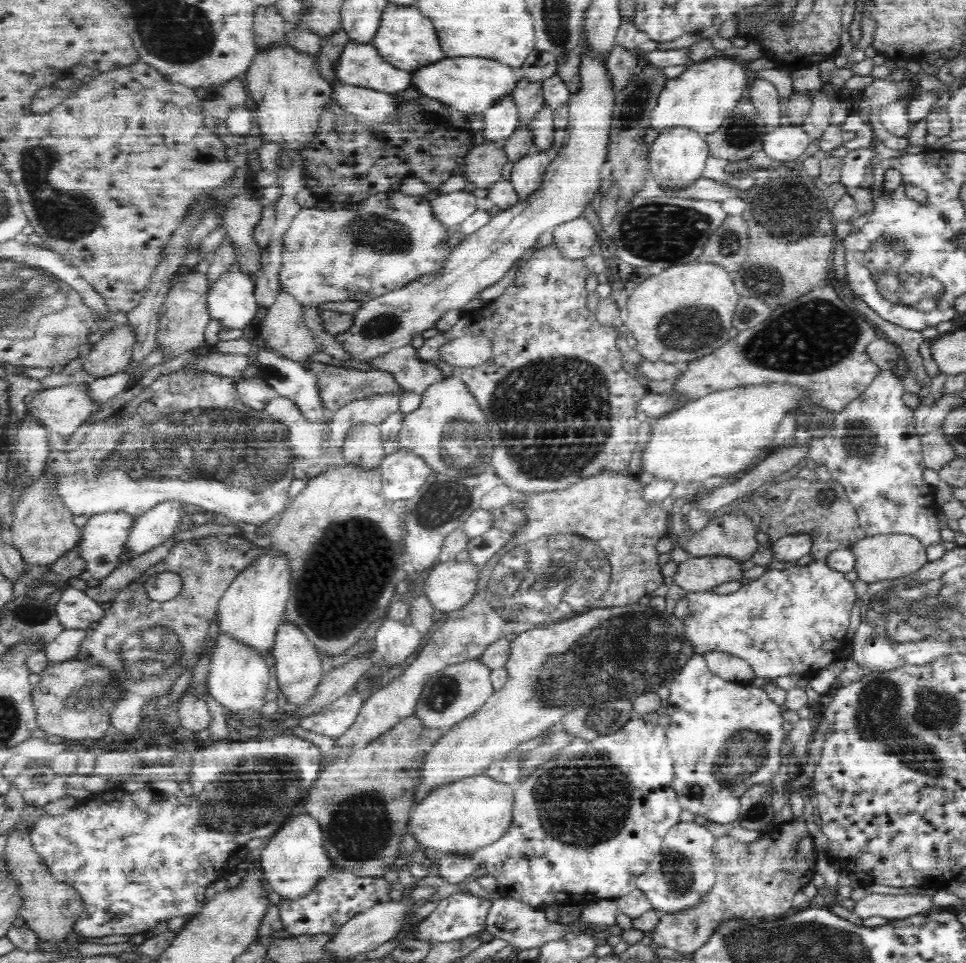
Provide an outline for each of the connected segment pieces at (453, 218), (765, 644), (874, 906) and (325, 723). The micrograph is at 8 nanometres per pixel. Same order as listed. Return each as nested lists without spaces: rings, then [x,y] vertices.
[[[460,190],[438,195],[430,201],[430,204],[437,219],[452,228],[464,222],[478,210],[476,206],[478,197],[475,197],[470,191]]]
[[[812,562],[808,566],[790,567],[785,570],[768,570],[757,579],[752,579],[748,584],[742,585],[740,590],[732,592],[732,594],[716,594],[712,591],[686,593],[674,604],[673,615],[676,618],[682,620],[682,625],[686,627],[686,641],[693,646],[693,651],[696,655],[706,654],[706,652],[727,652],[738,656],[738,658],[744,659],[753,670],[753,676],[756,678],[767,678],[774,680],[778,677],[785,677],[788,675],[803,675],[808,679],[812,677],[820,669],[825,669],[826,666],[832,664],[834,661],[841,659],[841,639],[847,636],[849,630],[851,612],[853,610],[853,604],[855,603],[856,591],[850,581],[848,581],[844,575],[840,576],[840,573],[836,573],[827,566],[827,562]]]
[[[870,892],[856,901],[852,910],[854,917],[872,921],[873,916],[884,918],[908,918],[914,914],[935,910],[928,895],[884,895]]]
[[[352,691],[331,702],[324,710],[300,718],[298,724],[304,730],[337,739],[356,720],[363,703],[364,698]]]

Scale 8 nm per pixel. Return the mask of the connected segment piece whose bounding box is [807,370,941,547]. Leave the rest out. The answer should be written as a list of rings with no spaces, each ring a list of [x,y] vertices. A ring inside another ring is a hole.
[[[880,370],[870,386],[854,398],[842,412],[835,413],[832,428],[823,437],[815,437],[809,442],[808,460],[824,465],[830,471],[831,478],[840,485],[844,484],[847,499],[856,508],[860,518],[861,530],[866,537],[878,534],[906,534],[915,537],[924,547],[939,544],[941,530],[936,515],[935,491],[924,486],[922,472],[927,466],[921,455],[921,441],[916,440],[915,423],[912,410],[904,406],[902,394],[905,387],[890,370]]]

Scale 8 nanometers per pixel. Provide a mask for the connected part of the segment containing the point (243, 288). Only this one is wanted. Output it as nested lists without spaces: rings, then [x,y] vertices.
[[[232,266],[230,272],[222,274],[207,297],[209,315],[220,320],[220,328],[243,330],[258,312],[254,295],[254,276],[246,274],[240,266]]]

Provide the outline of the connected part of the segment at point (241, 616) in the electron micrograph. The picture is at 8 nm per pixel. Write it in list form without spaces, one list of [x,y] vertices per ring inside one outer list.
[[[259,556],[250,567],[239,572],[234,582],[230,582],[230,588],[224,592],[217,608],[220,631],[230,632],[238,643],[253,647],[264,657],[266,652],[272,652],[275,636],[284,619],[291,576],[290,560],[280,556]]]

